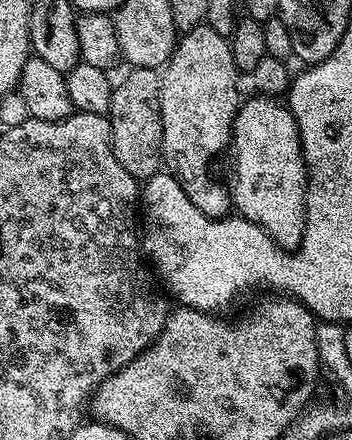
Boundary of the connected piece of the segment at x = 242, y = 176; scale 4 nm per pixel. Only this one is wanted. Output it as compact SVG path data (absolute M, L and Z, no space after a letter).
M254 94L251 100L243 99L238 105L238 113L234 115L234 131L232 133L232 153L234 152L234 184L232 183L232 204L236 209L237 215L243 216L244 219L250 220L263 228L279 244L281 248L287 250L296 250L302 245L304 230L306 229L306 163L302 157L302 143L298 127L294 121L289 107L277 99L261 94Z

